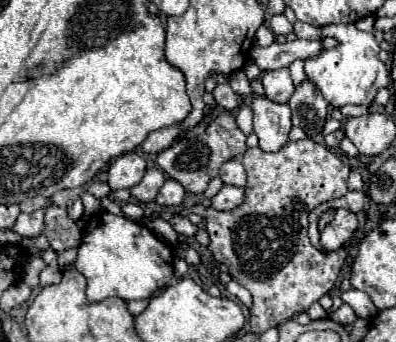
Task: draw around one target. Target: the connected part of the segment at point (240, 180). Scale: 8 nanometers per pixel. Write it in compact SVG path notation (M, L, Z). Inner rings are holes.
M227 160L221 164L221 180L225 184L231 184L231 186L245 186L247 182L247 176L245 176L245 168L239 160Z

